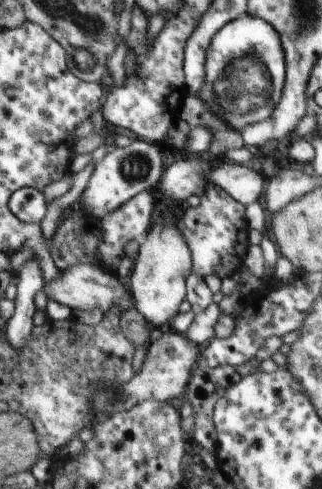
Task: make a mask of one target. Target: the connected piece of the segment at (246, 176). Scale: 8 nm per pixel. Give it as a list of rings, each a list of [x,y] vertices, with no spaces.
[[[223,164],[212,168],[208,180],[216,186],[223,188],[243,207],[258,203],[263,194],[263,178],[260,174],[248,168],[248,165]]]

